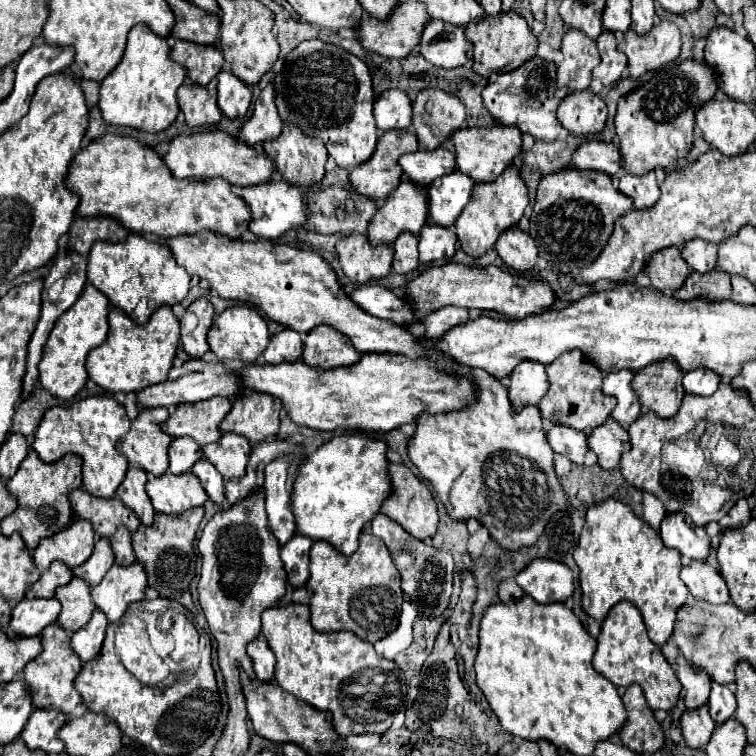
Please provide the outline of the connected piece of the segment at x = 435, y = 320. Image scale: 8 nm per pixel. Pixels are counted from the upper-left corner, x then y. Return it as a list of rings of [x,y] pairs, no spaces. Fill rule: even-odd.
[[[448,306],[448,308],[440,308],[440,310],[424,316],[420,322],[424,322],[424,326],[426,326],[426,338],[434,340],[434,338],[444,336],[444,332],[452,330],[454,326],[460,326],[468,320],[470,320],[468,308]]]

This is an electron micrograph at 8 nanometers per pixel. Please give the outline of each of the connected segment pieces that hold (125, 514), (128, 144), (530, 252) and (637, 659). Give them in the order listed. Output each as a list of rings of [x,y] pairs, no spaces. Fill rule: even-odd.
[[[76,488],[70,492],[70,504],[80,518],[92,524],[98,538],[110,538],[118,526],[126,526],[130,532],[136,532],[140,526],[136,514],[118,496],[104,500],[88,494],[84,488]]]
[[[114,134],[94,140],[74,156],[66,174],[66,186],[80,196],[80,216],[114,218],[138,234],[172,238],[210,230],[228,238],[240,238],[252,220],[248,206],[226,180],[174,178],[152,148]]]
[[[512,226],[504,234],[500,234],[494,248],[498,256],[504,260],[504,264],[510,266],[518,274],[534,268],[538,258],[536,242],[532,240],[530,234],[526,234],[518,226]]]
[[[620,602],[608,612],[606,620],[602,622],[592,664],[596,672],[606,676],[614,686],[626,688],[630,684],[640,684],[652,710],[672,710],[680,698],[682,684],[678,682],[676,672],[670,668],[662,650],[648,638],[640,610],[632,602]]]

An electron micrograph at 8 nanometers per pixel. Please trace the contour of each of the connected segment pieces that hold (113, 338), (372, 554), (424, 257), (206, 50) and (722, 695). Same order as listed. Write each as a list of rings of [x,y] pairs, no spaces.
[[[170,306],[158,308],[148,324],[136,324],[128,318],[120,308],[112,308],[110,316],[110,332],[108,340],[94,348],[86,358],[86,370],[90,378],[110,394],[116,392],[140,392],[146,386],[164,382],[168,370],[172,368],[172,360],[178,348],[178,332],[180,324]]]
[[[368,530],[360,534],[360,548],[352,556],[338,556],[336,548],[332,548],[328,542],[314,542],[310,550],[310,580],[306,586],[312,590],[310,612],[312,612],[312,626],[318,632],[350,630],[366,642],[378,642],[398,628],[398,618],[404,602],[404,592],[400,592],[400,574],[392,564],[388,548],[382,544],[380,538],[372,536]]]
[[[424,226],[420,232],[420,264],[452,258],[456,252],[456,232],[444,226]]]
[[[172,40],[172,60],[186,66],[188,78],[202,86],[216,78],[224,64],[224,56],[218,46],[192,44],[188,40]]]
[[[714,682],[710,698],[708,698],[708,706],[710,706],[710,716],[716,724],[726,722],[736,712],[734,692],[728,686],[722,686],[722,684]]]

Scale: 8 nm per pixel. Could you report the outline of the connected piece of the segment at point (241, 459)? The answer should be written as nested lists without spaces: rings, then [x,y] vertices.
[[[226,432],[218,442],[204,446],[202,452],[218,468],[224,480],[228,480],[232,476],[244,476],[252,446],[244,436]]]

